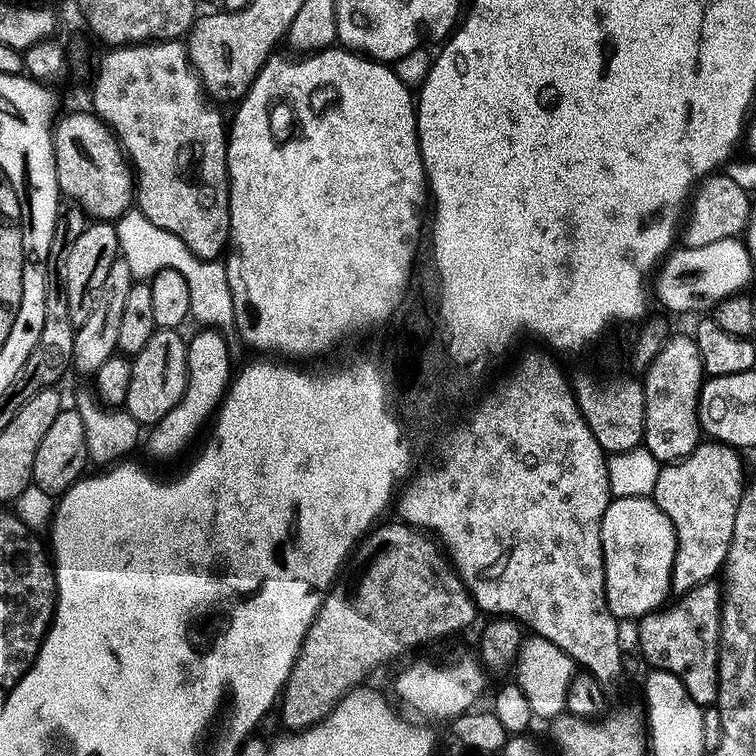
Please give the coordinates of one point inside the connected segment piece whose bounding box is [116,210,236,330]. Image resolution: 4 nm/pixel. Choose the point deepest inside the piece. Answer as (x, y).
(143, 245)

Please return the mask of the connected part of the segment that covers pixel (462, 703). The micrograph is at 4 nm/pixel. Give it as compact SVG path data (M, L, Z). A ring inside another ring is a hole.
M475 655L464 656L461 660L456 660L453 664L442 664L435 668L432 664L416 664L402 673L396 680L396 696L413 712L416 716L421 716L421 721L447 720L452 722L459 716L464 716L477 707L476 704L484 696L484 691L488 688L489 673L483 663Z

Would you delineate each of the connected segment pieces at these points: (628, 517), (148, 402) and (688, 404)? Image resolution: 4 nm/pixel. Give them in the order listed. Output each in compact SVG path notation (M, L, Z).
M646 496L613 499L602 518L600 545L604 551L606 598L613 616L621 622L627 622L627 620L639 622L652 612L661 611L666 604L664 599L672 592L672 575L676 565L678 538L670 518L657 506L655 499Z
M157 330L150 342L146 343L145 349L134 357L132 366L132 381L128 391L128 402L126 411L136 419L141 426L155 426L160 420L166 418L168 414L183 400L187 388L187 350L188 345L185 337L180 337L181 333L176 330Z
M673 335L658 354L642 380L645 396L645 434L643 447L662 466L684 460L702 443L700 391L706 383L704 363L691 335Z

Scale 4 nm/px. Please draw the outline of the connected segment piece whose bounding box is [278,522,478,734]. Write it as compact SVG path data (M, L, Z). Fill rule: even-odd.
M402 522L395 523L396 524L385 523L383 526L377 527L375 531L361 543L350 561L350 567L347 569L346 575L337 583L336 587L324 597L322 610L318 614L314 626L308 631L308 636L304 640L304 645L300 651L300 657L296 660L296 665L290 674L288 684L284 688L282 703L278 708L278 716L280 712L280 720L288 727L287 731L289 733L305 732L306 729L312 728L315 724L321 724L351 692L356 691L357 688L361 687L361 685L367 681L364 680L367 676L372 676L379 668L384 668L387 664L392 664L395 660L402 659L407 652L412 652L415 648L424 648L427 644L436 644L439 640L448 640L451 636L456 636L459 632L466 631L467 628L475 622L476 616L478 617L476 600L468 593L468 587L464 585L464 581L460 579L460 575L456 573L455 568L453 568L451 563L446 559L445 553L441 551L425 533L410 528Z

